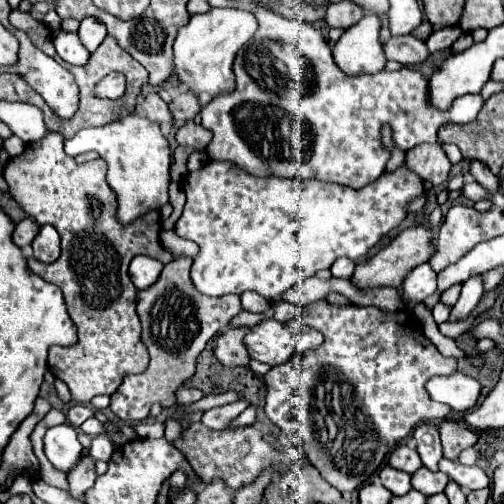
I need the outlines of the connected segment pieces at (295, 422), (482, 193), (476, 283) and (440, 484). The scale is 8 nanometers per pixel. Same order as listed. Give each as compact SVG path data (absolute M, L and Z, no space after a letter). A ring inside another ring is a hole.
M325 299L309 303L301 311L301 321L317 327L325 341L317 349L293 355L287 363L273 367L265 375L267 397L265 415L287 435L315 465L321 477L349 495L359 489L375 469L385 461L385 455L395 449L419 423L443 421L451 411L443 403L429 399L425 383L433 375L449 375L457 371L457 359L443 357L437 347L423 335L419 319L407 311L383 311L379 307L331 305Z
M469 181L469 183L465 183L465 187L463 187L463 195L467 197L467 199L471 199L471 201L481 201L481 199L491 199L493 195L489 193L489 191L485 191L479 183L475 183L475 181Z
M471 277L467 279L463 285L461 285L461 295L459 295L459 301L455 303L453 311L451 311L451 317L449 321L459 321L459 319L465 319L473 309L475 305L481 301L483 297L483 279L481 277Z
M421 467L419 471L413 473L411 481L413 481L413 489L417 489L423 495L431 497L431 495L437 495L437 493L441 493L445 489L449 477L445 473L441 473L441 471L433 473L433 471L427 471L427 467Z

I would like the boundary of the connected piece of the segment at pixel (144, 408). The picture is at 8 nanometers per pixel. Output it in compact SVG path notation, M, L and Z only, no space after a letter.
M173 257L173 263L167 263L161 271L161 277L157 283L147 287L145 291L137 291L137 315L141 319L141 339L145 347L149 349L151 363L145 373L141 375L127 375L119 387L111 395L111 411L123 419L123 421L141 421L149 415L149 409L153 403L159 403L161 407L171 407L177 403L177 389L189 381L195 375L195 361L197 355L205 349L205 343L219 333L223 327L229 325L229 321L241 311L239 297L237 295L225 295L225 297L207 297L193 287L193 281L189 277L191 269L191 259L189 257Z

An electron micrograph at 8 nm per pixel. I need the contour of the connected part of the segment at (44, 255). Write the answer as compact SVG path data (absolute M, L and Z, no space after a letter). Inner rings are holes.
M43 225L33 241L33 257L43 263L53 263L59 257L59 233L51 225Z

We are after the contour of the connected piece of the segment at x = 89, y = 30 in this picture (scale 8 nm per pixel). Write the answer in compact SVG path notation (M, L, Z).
M87 17L81 21L81 27L79 27L79 39L81 43L93 53L97 51L97 47L101 45L101 41L107 37L107 29L103 23L99 23L97 19L93 17Z

